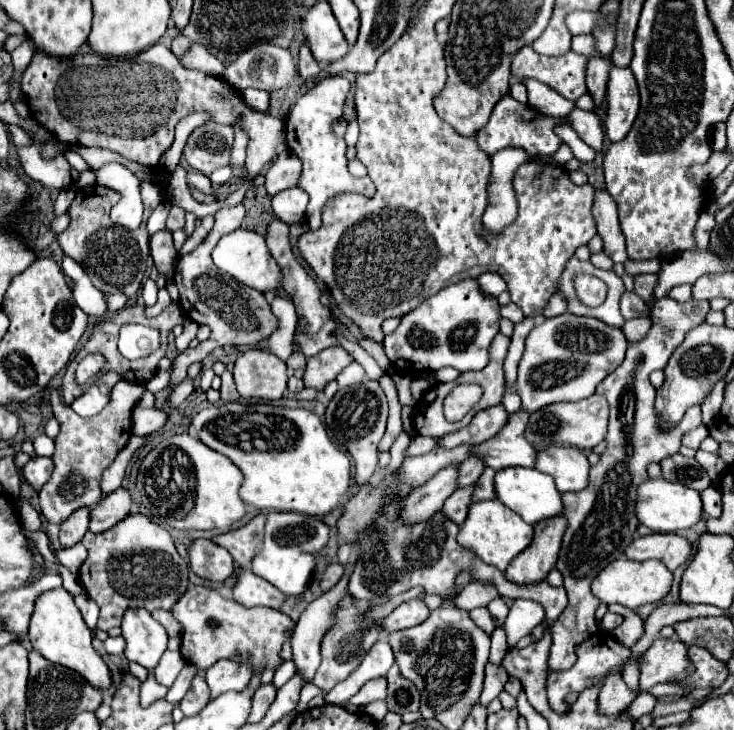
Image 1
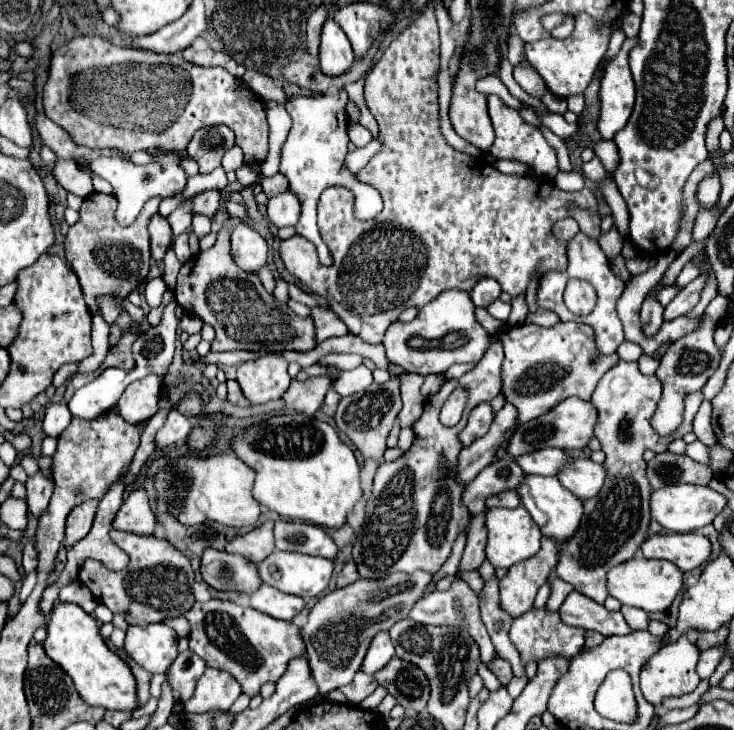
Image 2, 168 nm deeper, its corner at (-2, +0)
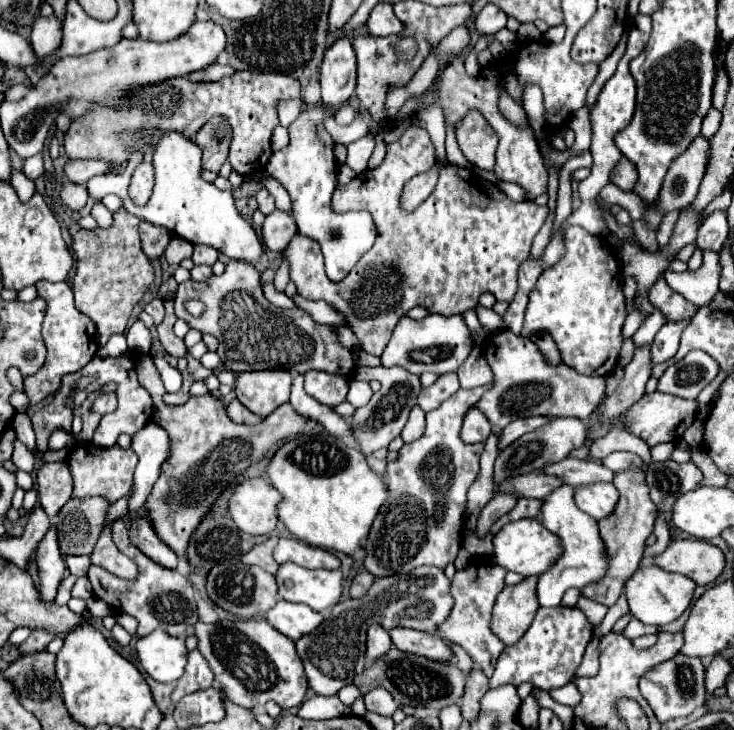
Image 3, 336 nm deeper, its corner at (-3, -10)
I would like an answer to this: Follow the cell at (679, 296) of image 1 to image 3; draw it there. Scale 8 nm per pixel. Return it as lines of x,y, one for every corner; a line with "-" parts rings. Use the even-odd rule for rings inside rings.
634,308
634,310
626,316
626,322
624,322
624,328
622,328
624,338
634,336
634,332
638,330
638,326
642,326
642,322
644,322
644,320
646,320
646,314
644,314
644,312
640,312
638,308

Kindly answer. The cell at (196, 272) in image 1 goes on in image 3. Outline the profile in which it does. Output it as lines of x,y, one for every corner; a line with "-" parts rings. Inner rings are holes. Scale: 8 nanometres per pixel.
230,260
226,264
226,270
222,276
212,276
206,282
194,282
188,280
188,288
182,290
182,284
178,286
178,292
174,296
176,304
176,316
186,320
190,328
200,330
202,334
212,334
218,338
218,350
216,354
220,356
222,364
226,370
232,372
246,372
246,370
268,370
268,368
286,368
290,372
308,372
308,370
322,370
330,374
340,374
340,376
352,376
354,374
354,362
352,362
352,352
342,348
336,340
336,334
332,332
332,326
318,324
310,318
308,312
294,308
294,310
282,310
272,306
262,292
262,286
258,282
258,270
254,266
242,266
236,260
-
188,300
200,300
206,308
202,316
190,316
186,310

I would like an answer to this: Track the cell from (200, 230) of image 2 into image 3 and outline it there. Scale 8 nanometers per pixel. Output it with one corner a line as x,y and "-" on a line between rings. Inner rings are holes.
196,244
194,246
194,254
192,254
192,262
194,264
214,264
218,260
218,250
210,248
206,244

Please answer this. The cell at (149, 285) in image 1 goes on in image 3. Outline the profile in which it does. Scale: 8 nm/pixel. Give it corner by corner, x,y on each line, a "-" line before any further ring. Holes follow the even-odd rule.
154,298
154,300
152,300
144,310
154,318
154,324
158,326
158,324
162,322
162,318
164,318
164,300

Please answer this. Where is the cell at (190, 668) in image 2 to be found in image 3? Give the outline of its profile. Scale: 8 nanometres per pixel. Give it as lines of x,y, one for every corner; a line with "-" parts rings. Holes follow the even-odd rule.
194,650
188,654
188,664
184,674
174,682
174,692
170,698
174,704
178,704
178,700
184,698
186,694
192,694
202,688
210,688
212,680
214,680
214,674
210,664
204,660
204,656
198,650

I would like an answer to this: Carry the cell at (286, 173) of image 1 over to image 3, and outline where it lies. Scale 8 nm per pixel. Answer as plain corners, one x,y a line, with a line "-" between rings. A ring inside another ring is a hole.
264,188
256,194
256,200
258,200
258,208
260,208
262,214
270,214
276,208
274,206
274,196
268,190
264,190

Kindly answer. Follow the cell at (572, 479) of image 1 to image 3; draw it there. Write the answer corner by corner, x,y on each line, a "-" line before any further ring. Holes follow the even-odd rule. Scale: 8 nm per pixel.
582,484
574,492
574,502
580,510
590,514
592,518
600,520
608,516
618,500
618,490
614,484

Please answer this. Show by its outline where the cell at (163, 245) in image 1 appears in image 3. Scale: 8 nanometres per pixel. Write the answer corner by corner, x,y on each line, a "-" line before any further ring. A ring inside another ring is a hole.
140,222
140,240
142,240
142,250
150,260
156,260
164,254
172,234
170,230
150,224
150,222

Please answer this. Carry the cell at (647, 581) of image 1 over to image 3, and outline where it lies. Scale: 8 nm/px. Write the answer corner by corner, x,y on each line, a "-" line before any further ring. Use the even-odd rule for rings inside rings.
648,566
648,568
638,568
632,574
632,578
626,580
624,594
628,598
630,614
634,618
638,618
644,624
662,626
662,624
676,620
690,606
694,588
696,588
696,582
682,576
682,574
672,574
672,572
666,572
658,566

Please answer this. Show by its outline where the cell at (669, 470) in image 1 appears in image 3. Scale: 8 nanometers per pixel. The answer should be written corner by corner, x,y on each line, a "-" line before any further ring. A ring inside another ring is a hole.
674,460
652,462
646,470
646,484
650,488
650,498
658,506
660,512
670,512
674,502
694,490
700,488
702,472
692,462
678,464

